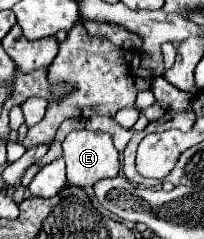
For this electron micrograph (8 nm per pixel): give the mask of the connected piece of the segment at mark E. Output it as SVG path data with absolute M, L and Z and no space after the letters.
M73 130L63 140L63 158L67 162L67 182L79 188L113 178L121 170L119 152L105 132Z

